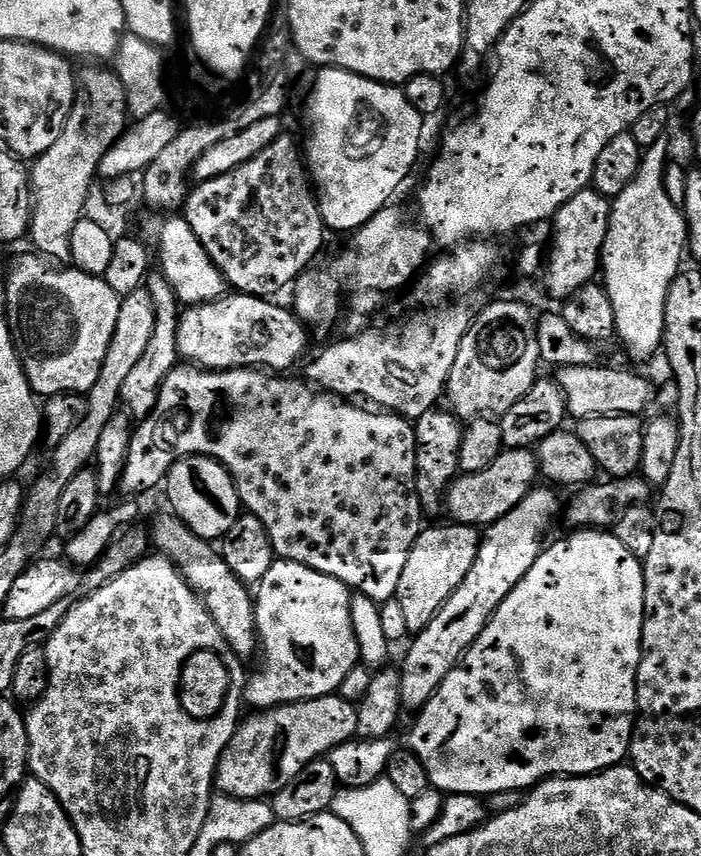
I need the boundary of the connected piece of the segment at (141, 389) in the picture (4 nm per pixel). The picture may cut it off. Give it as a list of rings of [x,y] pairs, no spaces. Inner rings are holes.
[[[153,271],[146,281],[146,287],[150,296],[154,298],[154,338],[150,338],[150,346],[146,346],[146,354],[142,354],[138,366],[134,366],[134,371],[126,377],[126,382],[122,382],[120,395],[123,411],[136,422],[146,419],[154,410],[162,382],[176,369],[181,359],[178,350],[178,326],[182,305],[163,272]]]

